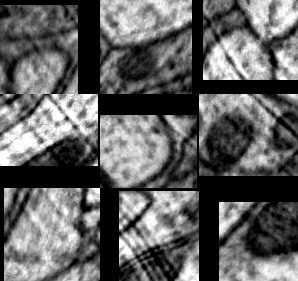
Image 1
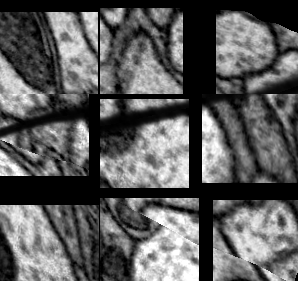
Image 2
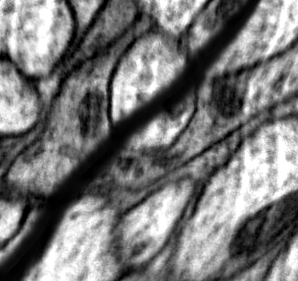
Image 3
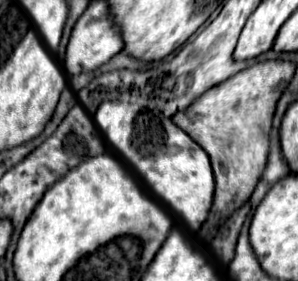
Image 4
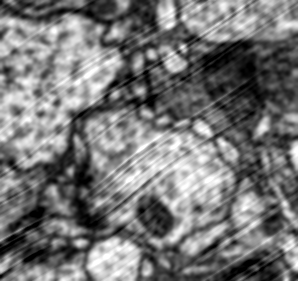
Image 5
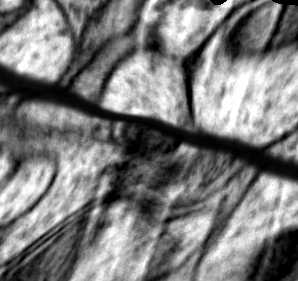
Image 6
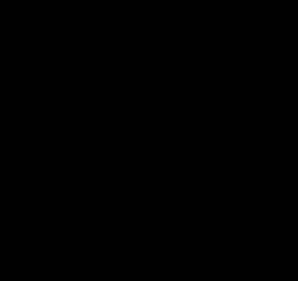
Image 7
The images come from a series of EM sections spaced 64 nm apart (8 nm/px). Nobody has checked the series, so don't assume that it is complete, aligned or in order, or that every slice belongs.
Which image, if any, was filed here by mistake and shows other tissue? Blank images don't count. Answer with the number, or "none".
5

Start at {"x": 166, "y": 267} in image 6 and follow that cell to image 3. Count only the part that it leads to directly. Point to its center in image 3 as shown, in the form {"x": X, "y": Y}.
{"x": 144, "y": 229}

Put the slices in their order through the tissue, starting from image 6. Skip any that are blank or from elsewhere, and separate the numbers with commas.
6, 2, 1, 4, 3

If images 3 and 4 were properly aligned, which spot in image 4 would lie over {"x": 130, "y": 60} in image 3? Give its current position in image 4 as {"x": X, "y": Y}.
{"x": 199, "y": 212}

